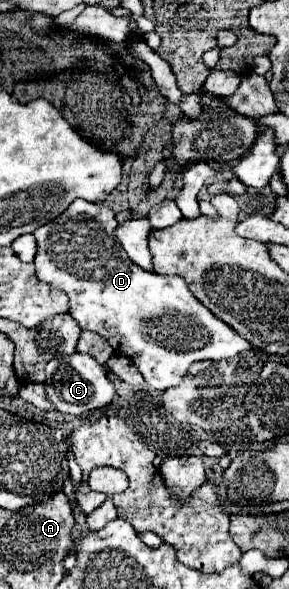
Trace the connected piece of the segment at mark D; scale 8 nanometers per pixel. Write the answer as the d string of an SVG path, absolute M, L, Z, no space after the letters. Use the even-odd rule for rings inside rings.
M77 199L55 221L49 221L33 233L37 241L37 255L33 261L37 277L39 281L67 293L69 313L75 317L81 329L101 335L117 353L129 357L137 365L145 381L157 391L177 385L185 377L189 365L195 361L231 359L237 353L257 349L229 325L217 319L203 303L199 303L189 291L183 277L157 275L153 271L143 271L139 265L135 265L127 257L127 253L123 253L123 247L111 233L117 225L119 223L115 219L113 209L105 207L103 203L89 203Z

